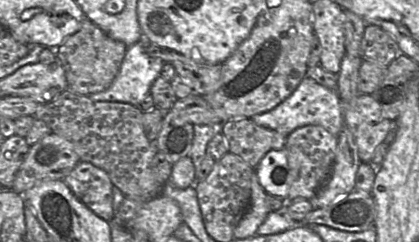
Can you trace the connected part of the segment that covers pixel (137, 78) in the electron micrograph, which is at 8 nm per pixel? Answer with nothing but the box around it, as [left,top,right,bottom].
[89,41,163,108]

